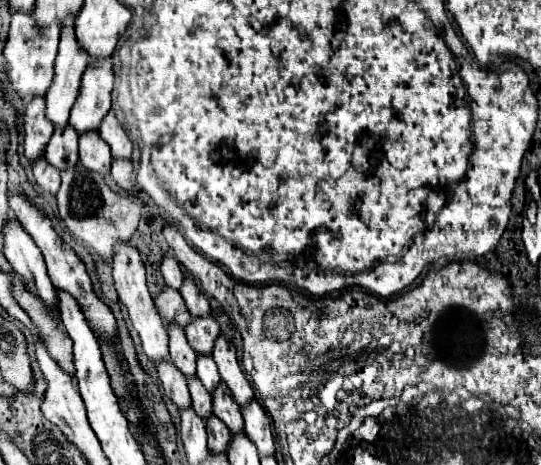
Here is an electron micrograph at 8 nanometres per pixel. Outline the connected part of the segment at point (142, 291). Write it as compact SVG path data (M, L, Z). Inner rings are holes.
M128 244L116 246L112 266L114 266L114 284L116 284L116 290L118 290L118 298L128 308L132 326L134 326L134 330L138 332L138 336L142 340L144 354L156 364L158 362L168 362L170 360L168 330L166 330L164 322L160 322L160 316L156 314L156 306L154 306L154 300L150 298L150 292L148 292L148 286L146 286L146 272L144 272L144 264L140 260L138 250L134 246L128 246Z

